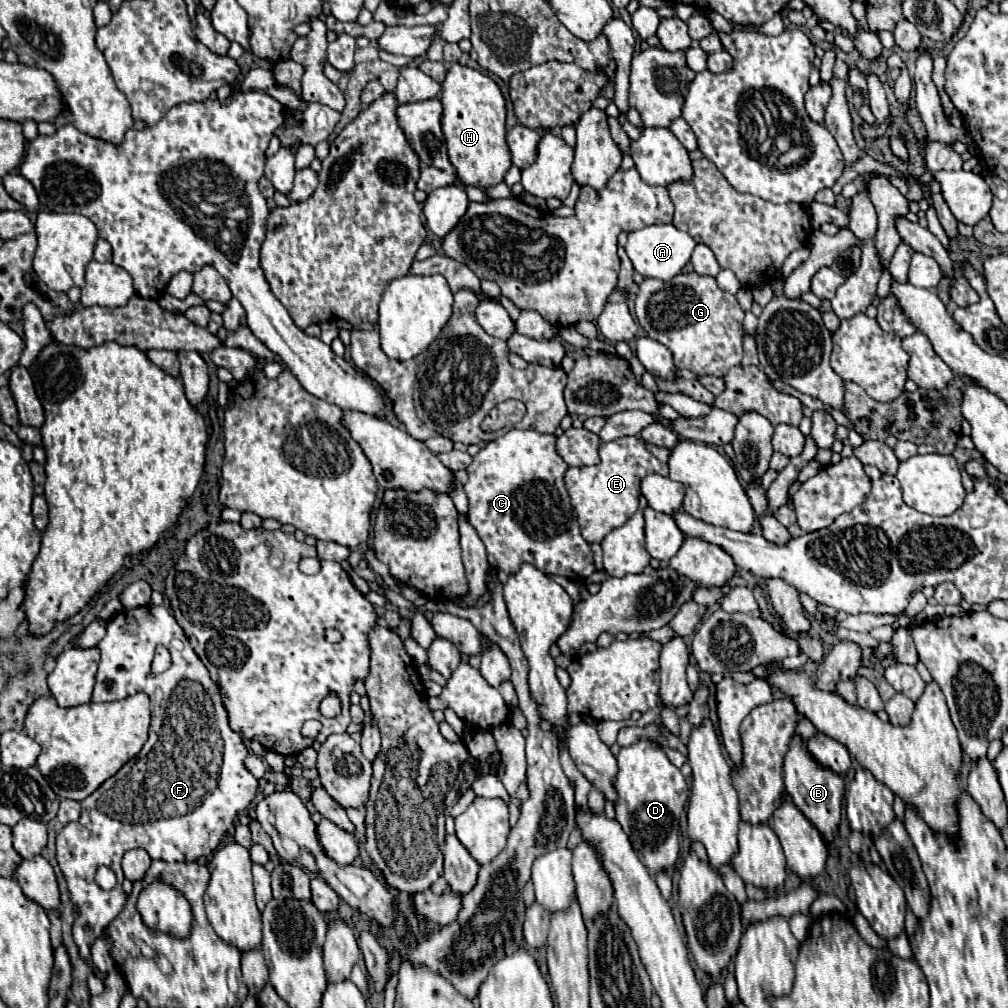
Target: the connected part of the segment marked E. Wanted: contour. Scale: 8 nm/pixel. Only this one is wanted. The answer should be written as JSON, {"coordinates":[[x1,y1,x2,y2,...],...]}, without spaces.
{"coordinates":[[618,437,600,445,600,465,570,467,566,471,566,489,576,511,582,537,588,543,600,543,612,529,622,527,638,509,640,481,648,473,668,473,668,463,658,461,640,437]]}

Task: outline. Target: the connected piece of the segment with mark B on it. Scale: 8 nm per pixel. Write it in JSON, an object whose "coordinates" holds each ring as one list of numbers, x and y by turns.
{"coordinates":[[796,735,790,743,790,749,784,759,784,787,792,797,792,803,804,813,804,817,822,833,826,843,834,841,842,817,842,799,844,799,844,779,830,769,824,769,816,763,816,759,804,749,800,735]]}

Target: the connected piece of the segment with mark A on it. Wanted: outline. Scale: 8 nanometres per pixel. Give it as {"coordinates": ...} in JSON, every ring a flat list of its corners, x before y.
{"coordinates":[[666,223,666,225,648,225,648,227,642,227,640,231,632,231,628,235,626,253,628,253,634,269,642,277,654,277,654,279,670,281,690,261,694,247,696,247,696,241,688,233,676,229,672,223]]}

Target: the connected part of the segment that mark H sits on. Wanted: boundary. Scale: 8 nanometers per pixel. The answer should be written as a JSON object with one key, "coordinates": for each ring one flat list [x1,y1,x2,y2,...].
{"coordinates":[[452,63,446,81,442,83,440,101,444,107,442,131,446,137,448,159,454,165,458,179,466,187,472,185,480,189,502,183,512,161,506,145,506,101,496,81,480,71]]}

